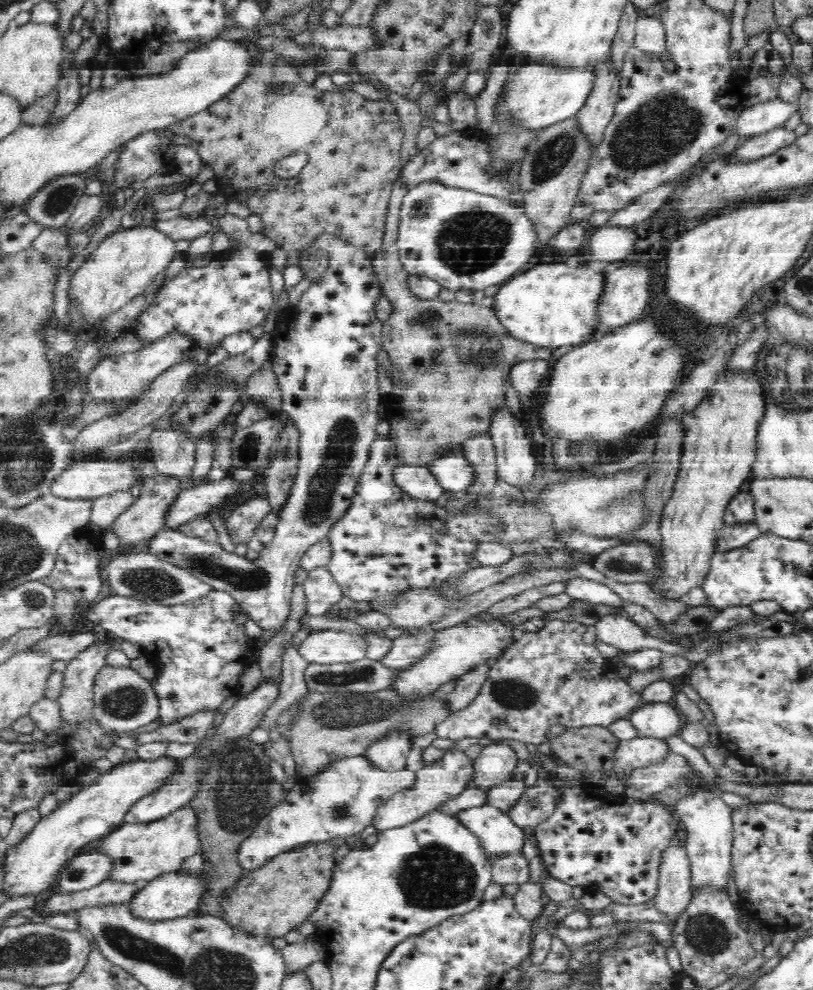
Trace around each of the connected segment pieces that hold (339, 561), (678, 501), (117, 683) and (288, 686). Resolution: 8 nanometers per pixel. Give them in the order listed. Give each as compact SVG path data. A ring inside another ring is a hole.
M377 437L372 443L371 457L360 477L351 509L327 538L334 554L326 568L332 573L342 593L356 601L368 602L406 587L438 587L445 579L468 572L468 560L473 557L478 546L475 539L483 534L483 529L491 522L487 516L479 518L473 514L475 502L465 507L463 513L451 517L445 508L437 507L434 502L408 497L392 481L392 470L397 463L392 441Z
M726 368L700 406L692 414L682 416L687 430L684 454L674 492L661 514L663 519L660 542L663 546L662 563L666 572L661 576L662 581L657 590L665 599L680 600L692 588L701 587L705 580L702 574L709 570L716 542L726 526L725 516L728 505L752 480L751 472L757 457L757 438L769 404L766 390L762 371L757 368L748 368L748 370Z
M104 666L94 678L92 694L92 720L108 733L125 735L154 722L159 716L158 699L152 692L151 681L146 681L131 668Z
M292 639L285 646L282 658L282 669L280 670L282 671L282 682L280 682L279 694L259 722L259 727L269 731L278 728L277 719L284 710L308 693L303 674L309 663L294 648Z

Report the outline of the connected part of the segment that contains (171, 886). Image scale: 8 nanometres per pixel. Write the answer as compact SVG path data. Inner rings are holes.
M181 872L164 875L145 884L128 902L128 911L136 919L146 922L164 922L188 917L198 910L203 891L206 888L203 876L186 875Z

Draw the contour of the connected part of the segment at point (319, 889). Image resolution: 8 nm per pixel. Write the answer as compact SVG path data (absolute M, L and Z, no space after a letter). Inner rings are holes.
M327 842L323 845L308 845L275 856L267 865L262 867L262 870L244 874L238 886L233 890L232 898L220 900L224 902L224 906L222 906L226 914L224 920L233 927L254 935L273 938L286 936L288 932L296 930L303 922L308 921L315 913L320 901L331 889L334 880L334 869L340 855L341 852L334 848L332 842Z

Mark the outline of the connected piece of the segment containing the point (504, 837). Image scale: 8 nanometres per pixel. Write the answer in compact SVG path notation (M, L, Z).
M491 805L460 810L453 822L477 834L491 860L517 854L524 844L524 833L512 817Z

